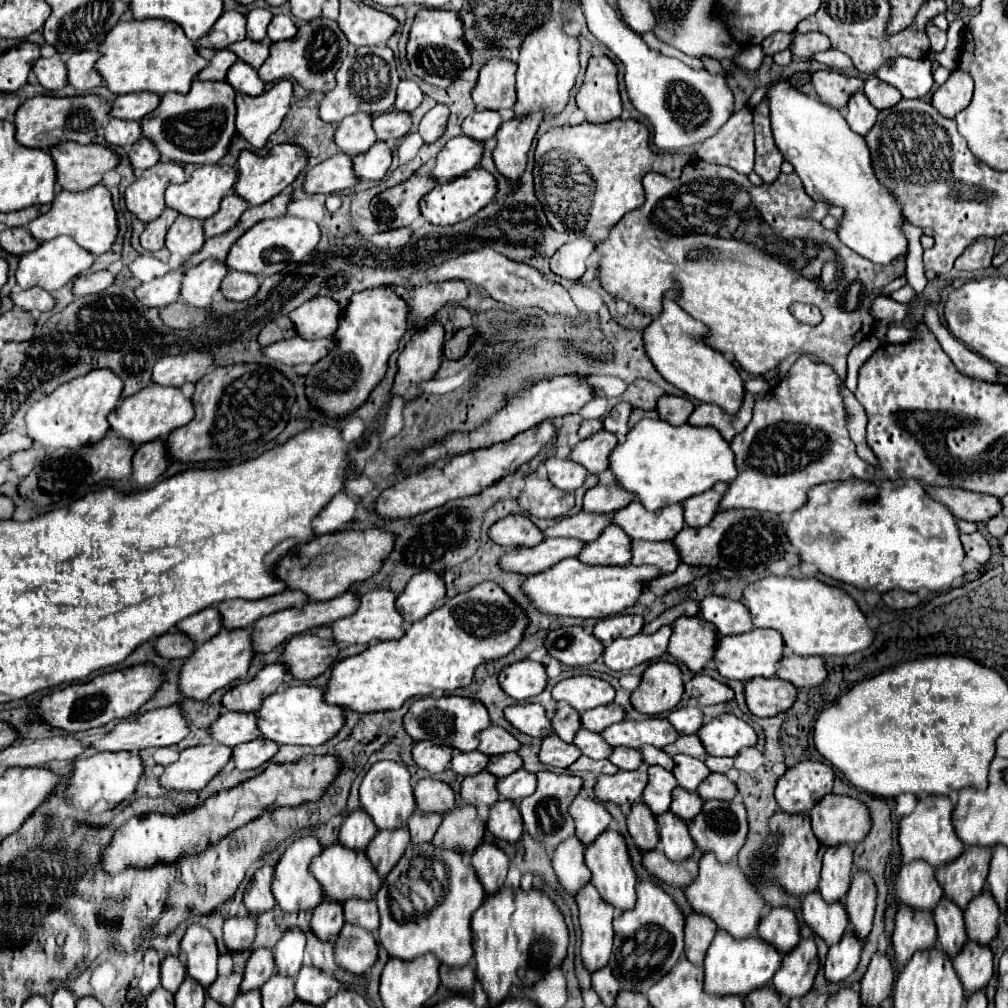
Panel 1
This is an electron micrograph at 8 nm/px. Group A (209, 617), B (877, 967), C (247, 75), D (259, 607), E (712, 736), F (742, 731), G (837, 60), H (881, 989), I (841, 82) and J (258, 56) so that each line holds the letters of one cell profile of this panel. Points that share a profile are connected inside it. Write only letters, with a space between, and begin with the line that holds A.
A
B H
C
D
E F
G
I
J

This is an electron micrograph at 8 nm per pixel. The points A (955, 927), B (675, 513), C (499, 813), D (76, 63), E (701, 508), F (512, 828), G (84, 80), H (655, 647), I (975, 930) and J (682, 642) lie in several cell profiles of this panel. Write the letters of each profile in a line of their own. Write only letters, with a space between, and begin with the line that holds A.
A
B
C F
D G
E
H
I
J

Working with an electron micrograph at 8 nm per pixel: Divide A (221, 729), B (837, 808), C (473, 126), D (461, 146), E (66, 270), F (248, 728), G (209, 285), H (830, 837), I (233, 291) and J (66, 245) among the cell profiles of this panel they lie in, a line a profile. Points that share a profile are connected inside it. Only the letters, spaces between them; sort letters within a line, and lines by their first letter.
A F
B H
C
D
E J
G
I

